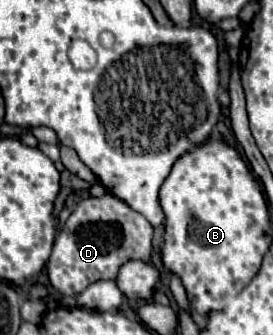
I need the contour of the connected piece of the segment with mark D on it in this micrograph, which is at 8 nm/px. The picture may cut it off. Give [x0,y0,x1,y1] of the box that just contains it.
[46,194,152,296]

